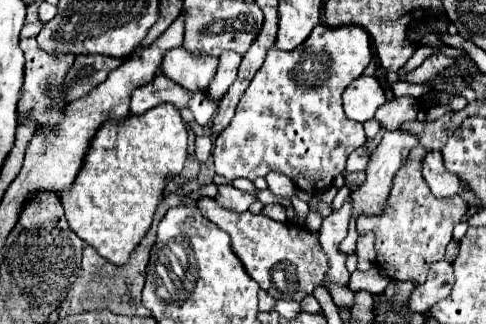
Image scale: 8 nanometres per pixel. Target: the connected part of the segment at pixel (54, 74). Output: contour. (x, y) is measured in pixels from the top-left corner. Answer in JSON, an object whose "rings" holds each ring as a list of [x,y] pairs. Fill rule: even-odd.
{"rings":[[[28,38],[28,40],[20,40],[20,48],[26,56],[26,66],[24,66],[24,86],[22,86],[22,100],[18,102],[18,112],[32,112],[34,120],[38,126],[50,126],[54,124],[54,120],[60,118],[62,110],[64,110],[64,100],[60,98],[60,84],[62,78],[66,76],[66,72],[70,70],[74,56],[52,56],[44,50],[38,48],[36,38]]]}

